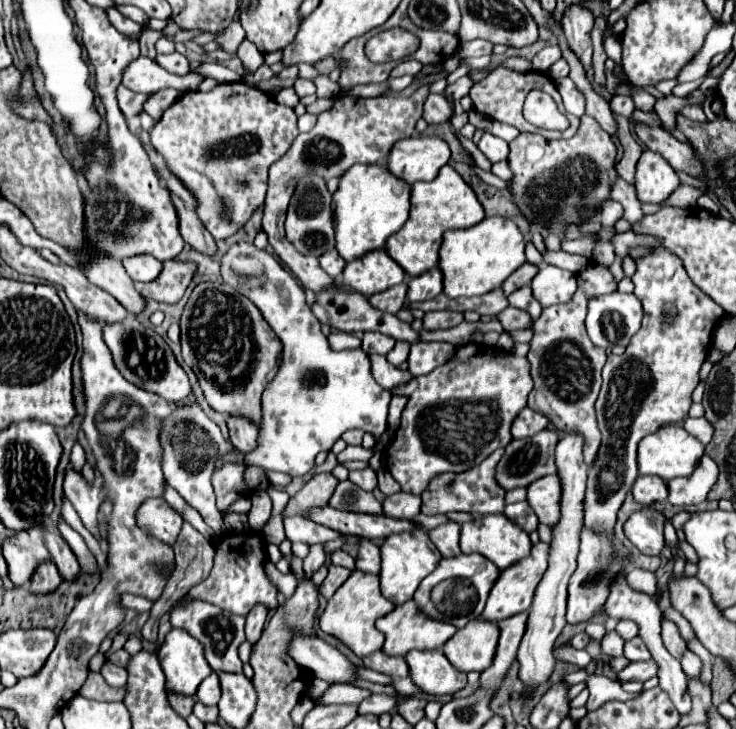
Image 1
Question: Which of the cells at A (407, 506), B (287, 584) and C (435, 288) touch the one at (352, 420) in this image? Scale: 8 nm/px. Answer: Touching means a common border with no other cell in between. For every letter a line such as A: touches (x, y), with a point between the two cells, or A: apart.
A: apart
B: apart
C: apart

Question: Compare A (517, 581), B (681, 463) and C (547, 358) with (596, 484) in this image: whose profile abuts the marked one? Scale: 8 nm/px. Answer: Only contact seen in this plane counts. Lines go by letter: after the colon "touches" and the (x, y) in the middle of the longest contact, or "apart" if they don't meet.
A: apart
B: touches (647, 435)
C: touches (595, 412)

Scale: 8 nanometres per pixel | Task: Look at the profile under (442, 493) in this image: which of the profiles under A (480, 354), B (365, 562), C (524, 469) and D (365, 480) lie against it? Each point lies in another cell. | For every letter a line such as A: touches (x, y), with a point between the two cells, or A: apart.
A: touches (460, 471)
B: apart
C: touches (494, 473)
D: apart

